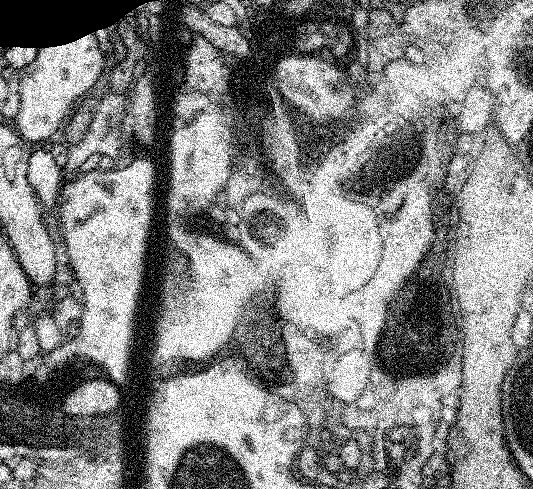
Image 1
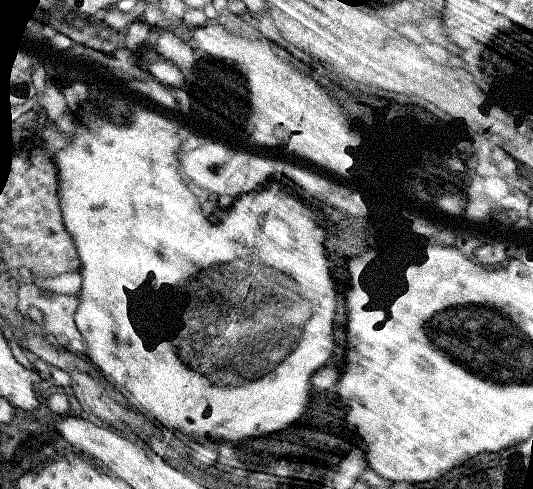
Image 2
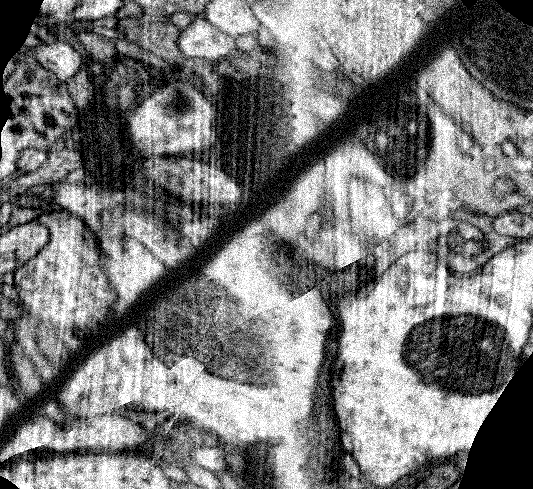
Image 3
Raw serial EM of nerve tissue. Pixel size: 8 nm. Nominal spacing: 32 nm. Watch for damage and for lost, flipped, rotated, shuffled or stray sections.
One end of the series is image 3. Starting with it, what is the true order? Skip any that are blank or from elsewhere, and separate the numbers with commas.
3, 1, 2

